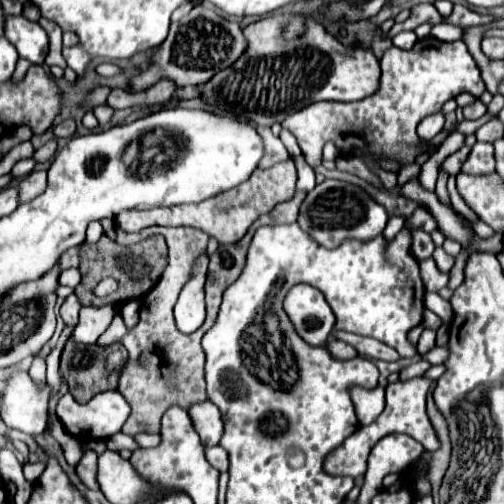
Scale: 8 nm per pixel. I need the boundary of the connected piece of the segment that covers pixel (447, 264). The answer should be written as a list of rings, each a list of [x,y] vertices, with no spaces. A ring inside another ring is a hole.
[[[435,248],[435,252],[433,252],[433,260],[435,260],[435,264],[437,264],[437,268],[439,268],[441,272],[449,272],[451,266],[453,266],[453,262],[455,262],[449,254],[445,254],[443,248]]]

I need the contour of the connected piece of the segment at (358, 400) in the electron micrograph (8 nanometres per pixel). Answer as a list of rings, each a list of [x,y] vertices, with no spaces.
[[[381,386],[371,390],[353,388],[351,400],[355,404],[355,414],[359,424],[371,424],[385,408],[385,390]]]

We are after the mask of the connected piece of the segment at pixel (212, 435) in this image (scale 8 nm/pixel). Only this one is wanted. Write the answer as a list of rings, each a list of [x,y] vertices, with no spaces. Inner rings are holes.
[[[205,400],[205,402],[197,402],[189,408],[191,414],[191,422],[195,422],[195,432],[199,434],[201,442],[205,446],[217,446],[223,434],[223,420],[219,414],[219,408]]]

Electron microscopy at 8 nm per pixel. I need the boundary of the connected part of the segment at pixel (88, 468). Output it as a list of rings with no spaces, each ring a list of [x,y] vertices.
[[[81,442],[81,450],[83,450],[83,456],[81,456],[81,460],[77,462],[77,466],[75,466],[77,476],[81,478],[81,482],[83,482],[87,488],[95,490],[95,488],[97,488],[97,478],[95,478],[97,454],[95,454],[95,450],[87,448],[85,442]]]

